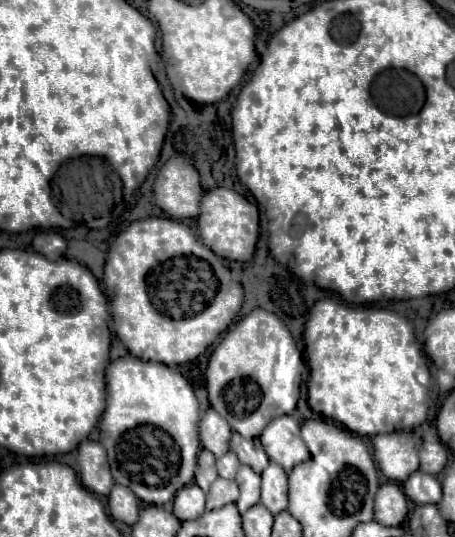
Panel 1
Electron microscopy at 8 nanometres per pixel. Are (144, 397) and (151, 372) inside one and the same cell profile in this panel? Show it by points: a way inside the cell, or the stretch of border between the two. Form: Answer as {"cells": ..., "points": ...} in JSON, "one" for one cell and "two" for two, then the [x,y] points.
{"cells":"one","points":[[156,392]]}

